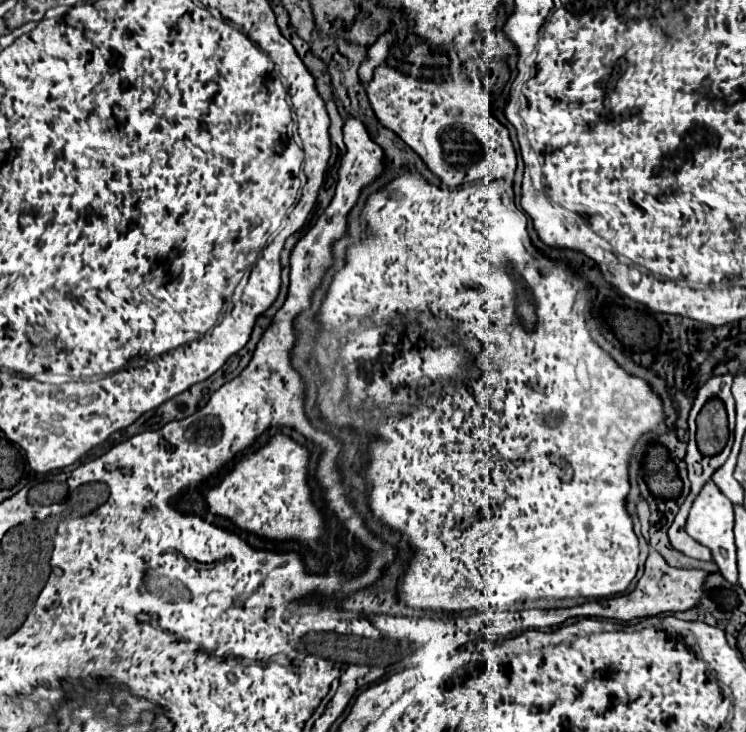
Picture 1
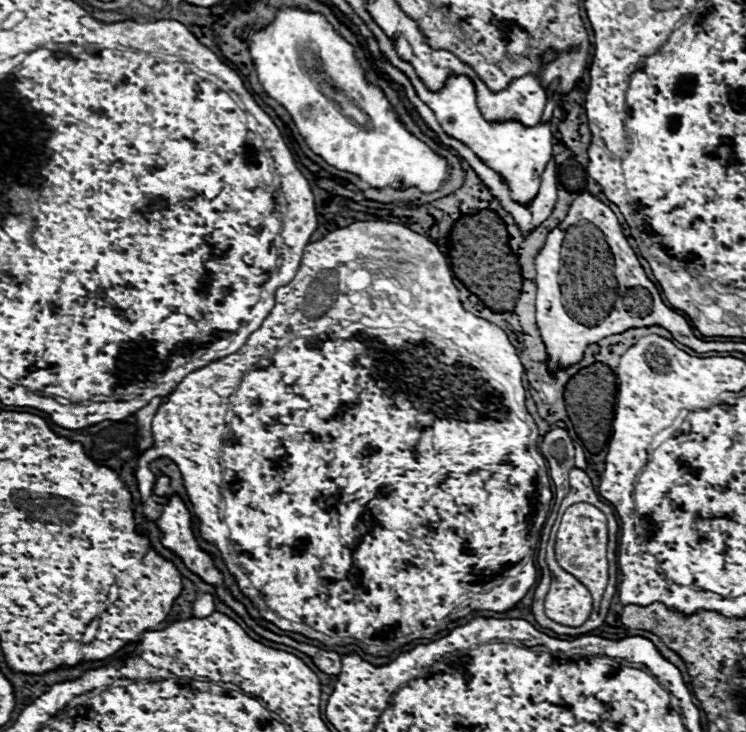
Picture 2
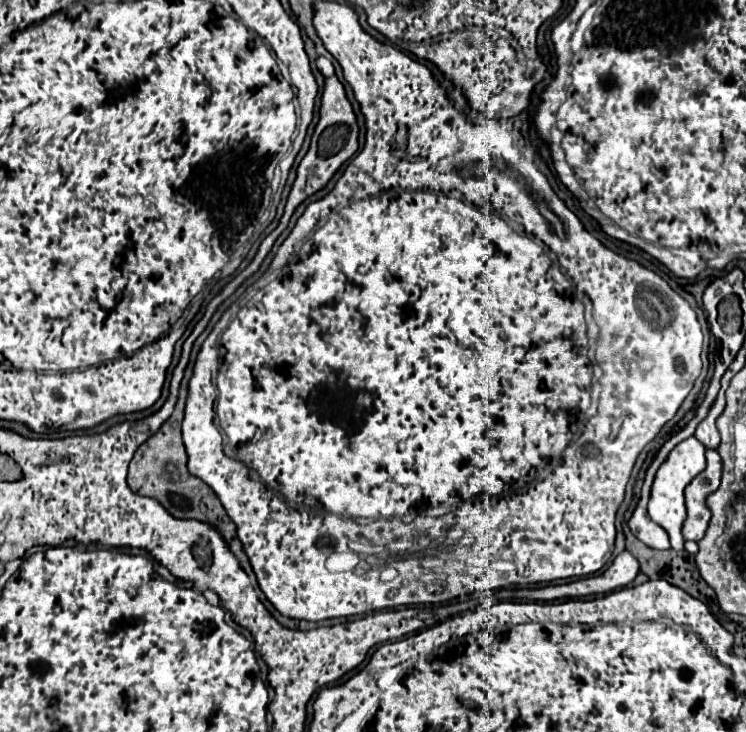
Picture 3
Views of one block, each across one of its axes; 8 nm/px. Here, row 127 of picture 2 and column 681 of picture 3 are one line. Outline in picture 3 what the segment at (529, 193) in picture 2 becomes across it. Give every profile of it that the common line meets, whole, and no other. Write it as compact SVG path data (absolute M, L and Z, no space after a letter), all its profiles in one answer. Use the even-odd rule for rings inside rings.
M690 436L686 440L682 440L670 454L668 458L662 462L662 466L658 468L656 476L654 476L654 484L650 490L650 500L648 500L648 514L650 518L660 524L668 536L670 536L670 546L672 550L684 550L684 538L682 538L682 522L686 518L686 506L684 506L684 486L698 476L704 468L706 468L706 458L704 458L704 444L696 438Z

